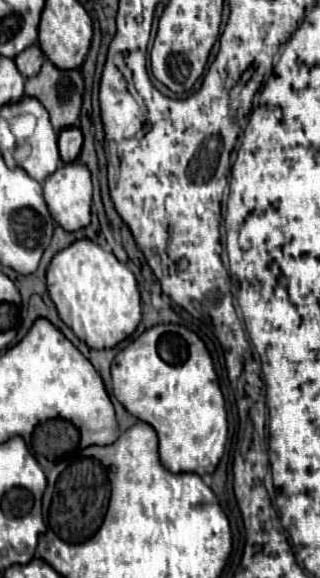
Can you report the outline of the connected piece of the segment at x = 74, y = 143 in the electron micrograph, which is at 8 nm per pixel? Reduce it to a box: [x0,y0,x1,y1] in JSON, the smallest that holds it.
[59,127,83,163]

